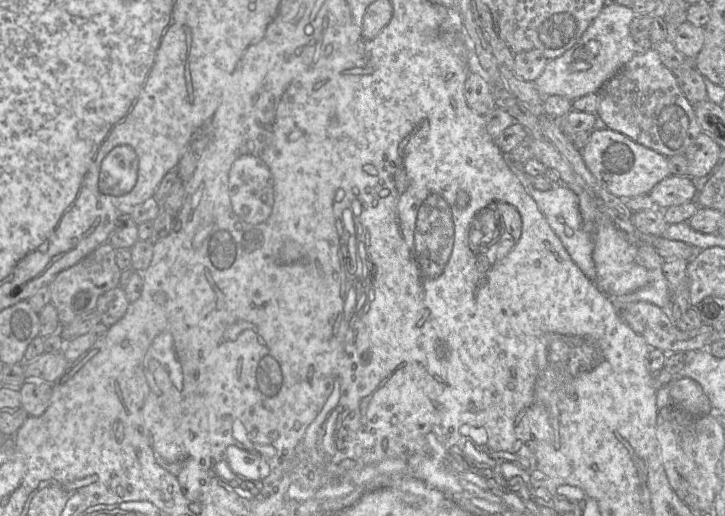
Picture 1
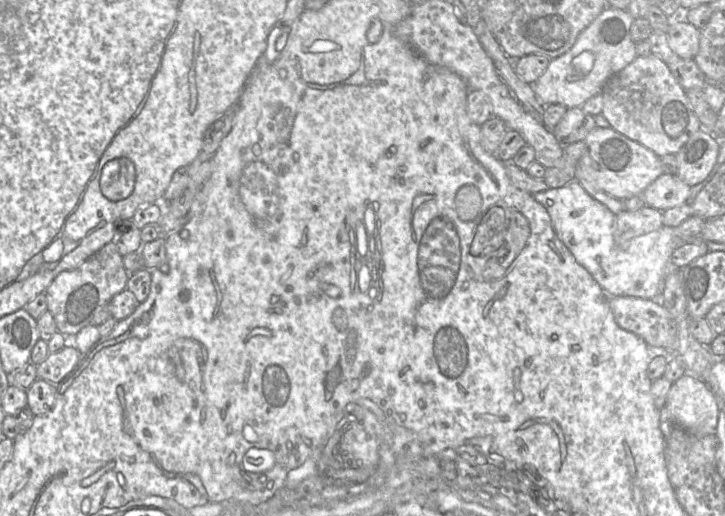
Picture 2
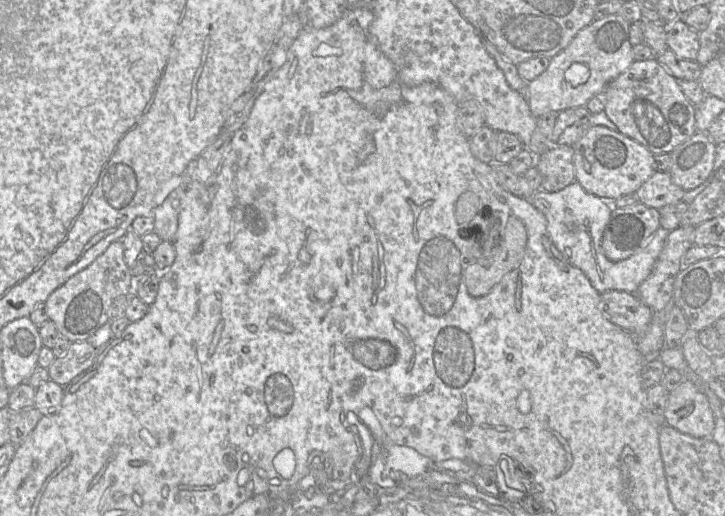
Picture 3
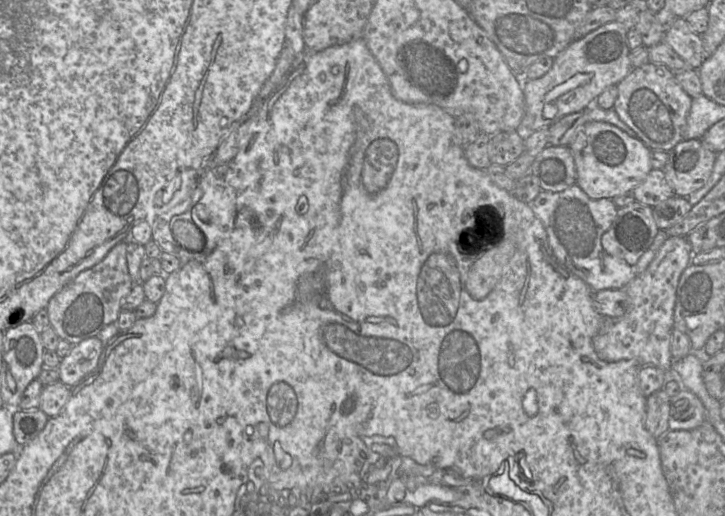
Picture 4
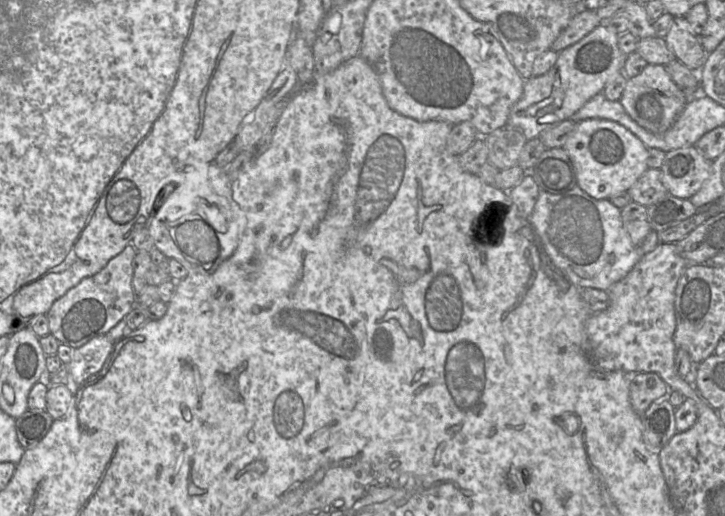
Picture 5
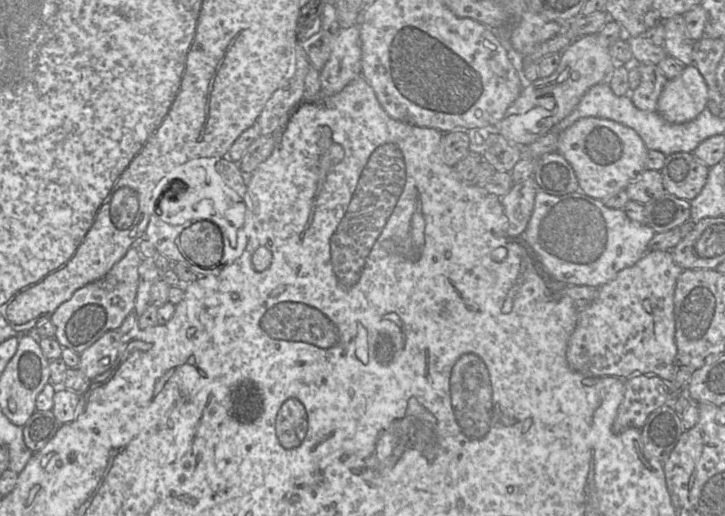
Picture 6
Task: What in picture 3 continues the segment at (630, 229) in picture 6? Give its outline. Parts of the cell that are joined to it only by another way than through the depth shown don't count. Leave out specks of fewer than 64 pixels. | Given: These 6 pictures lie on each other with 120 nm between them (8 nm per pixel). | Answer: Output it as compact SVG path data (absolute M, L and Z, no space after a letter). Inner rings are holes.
M578 181L557 192L547 192L541 188L530 200L544 214L555 246L572 265L585 273L600 294L610 290L636 293L652 273L670 232L660 226L638 252L627 259L611 261L602 250L603 234L614 209L611 202L586 191Z

